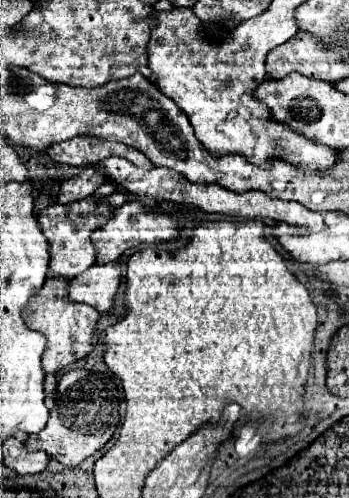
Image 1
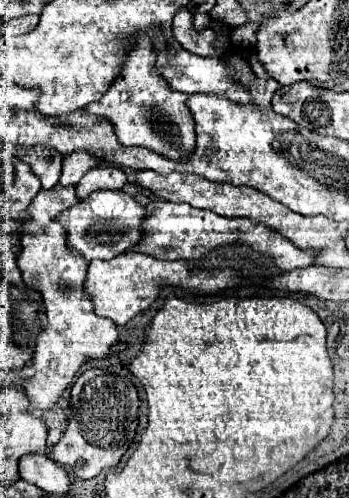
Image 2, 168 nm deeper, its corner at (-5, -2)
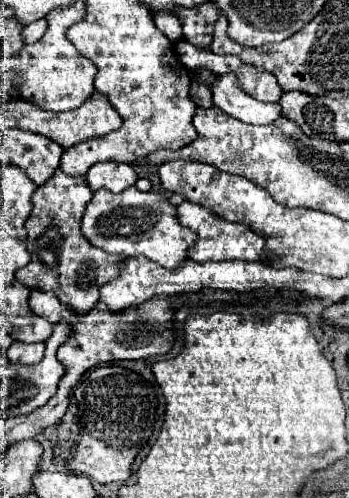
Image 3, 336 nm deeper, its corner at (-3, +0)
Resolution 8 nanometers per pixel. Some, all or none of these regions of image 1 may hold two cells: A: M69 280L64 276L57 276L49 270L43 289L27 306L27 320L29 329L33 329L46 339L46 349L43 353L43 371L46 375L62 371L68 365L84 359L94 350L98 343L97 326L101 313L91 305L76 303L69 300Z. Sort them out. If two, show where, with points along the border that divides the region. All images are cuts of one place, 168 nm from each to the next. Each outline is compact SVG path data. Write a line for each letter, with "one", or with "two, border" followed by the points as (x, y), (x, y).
A: one

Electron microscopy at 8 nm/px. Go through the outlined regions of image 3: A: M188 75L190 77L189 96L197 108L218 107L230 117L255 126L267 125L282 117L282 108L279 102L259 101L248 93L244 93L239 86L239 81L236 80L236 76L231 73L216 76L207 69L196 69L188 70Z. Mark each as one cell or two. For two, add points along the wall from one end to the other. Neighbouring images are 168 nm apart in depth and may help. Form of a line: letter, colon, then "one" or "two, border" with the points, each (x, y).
A: two, border (216, 76), (212, 86), (213, 95), (211, 97), (214, 106)

